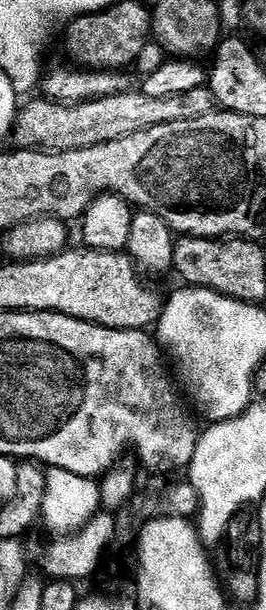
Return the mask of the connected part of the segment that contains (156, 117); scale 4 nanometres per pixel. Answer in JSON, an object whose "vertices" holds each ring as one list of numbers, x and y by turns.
{"vertices":[[202,87,171,95,167,99,151,99,140,91,113,93,110,97,100,97,94,101,62,103,40,99,20,106,19,129,21,125,20,148,35,149,42,153,66,153,83,147,95,147,111,139,123,139,163,123,175,123,187,119,199,119,214,112,215,102,208,88]]}

